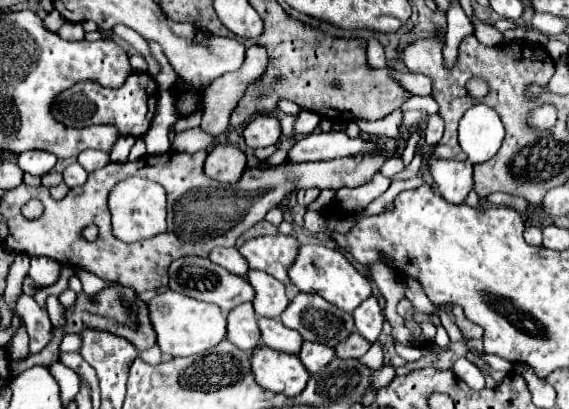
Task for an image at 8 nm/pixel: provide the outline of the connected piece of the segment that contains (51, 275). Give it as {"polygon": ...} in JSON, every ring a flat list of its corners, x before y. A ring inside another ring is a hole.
{"polygon":[[31,258,31,266,29,266,27,276,33,278,41,288,47,288,57,280,59,270,61,270,61,264,57,264,57,262,49,264,47,258]]}

